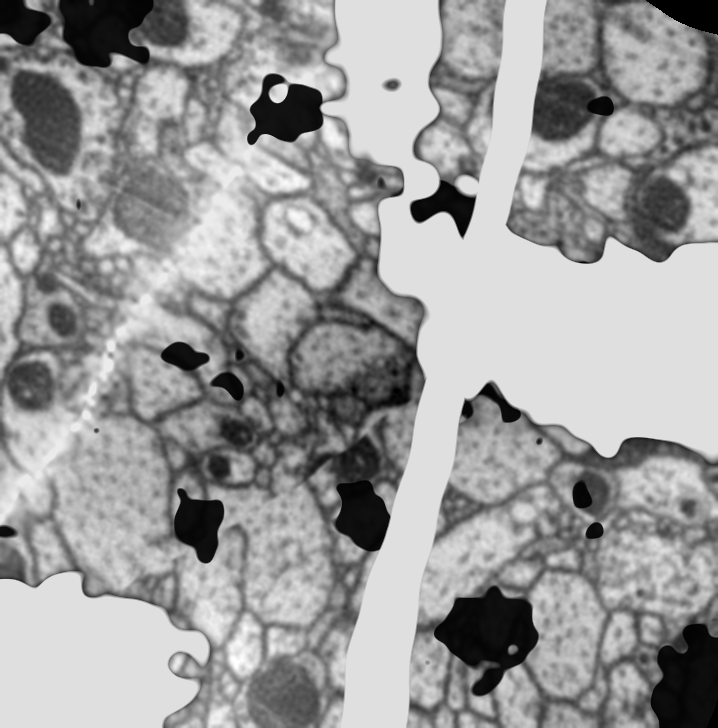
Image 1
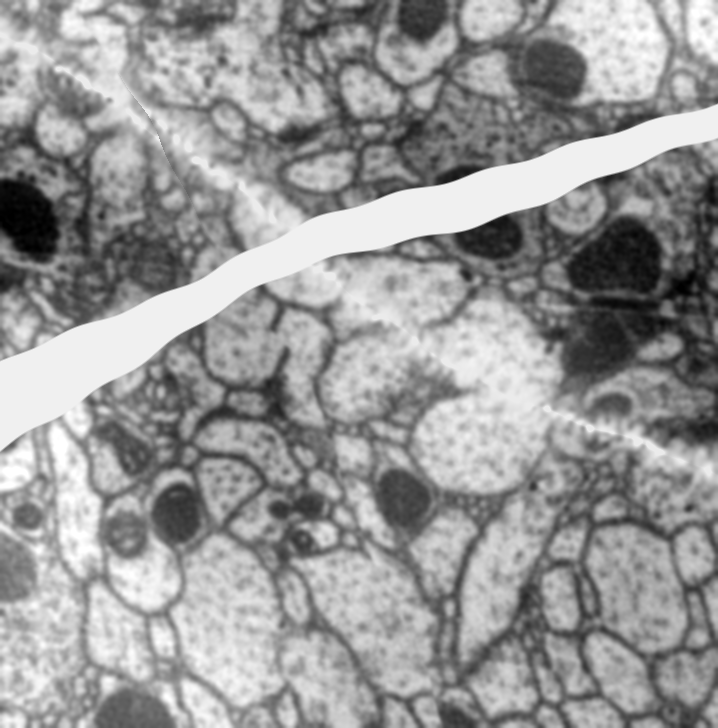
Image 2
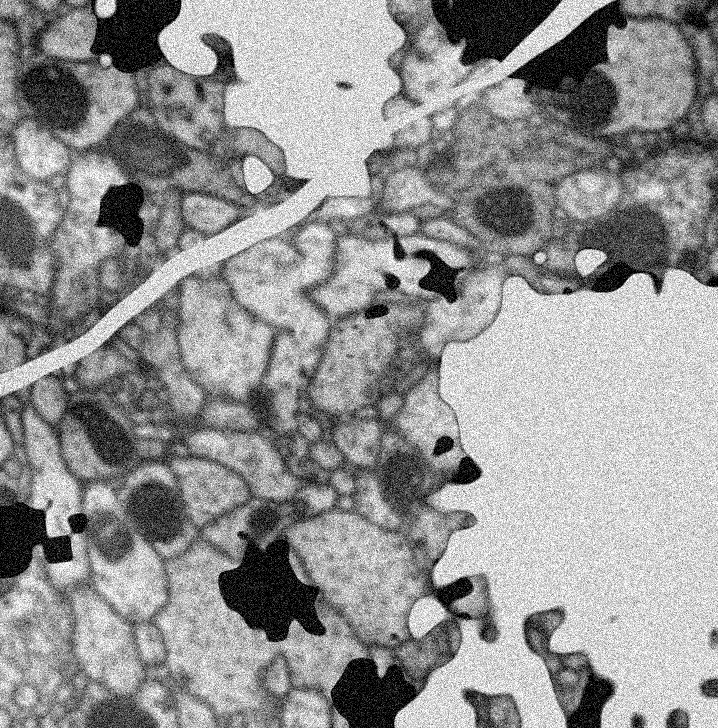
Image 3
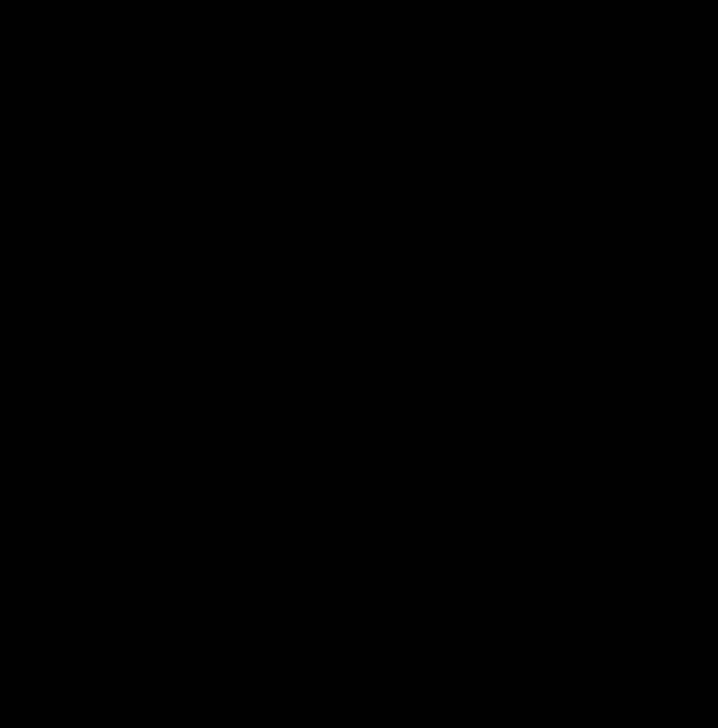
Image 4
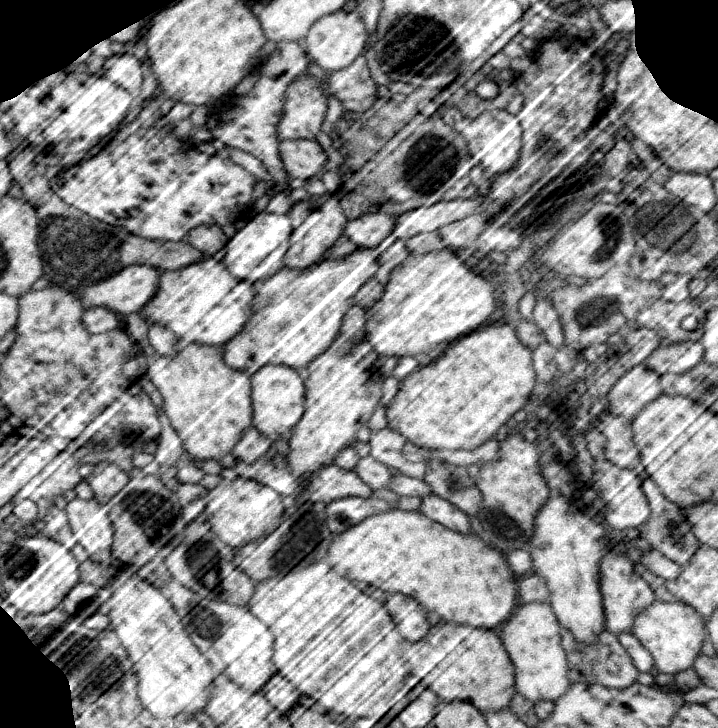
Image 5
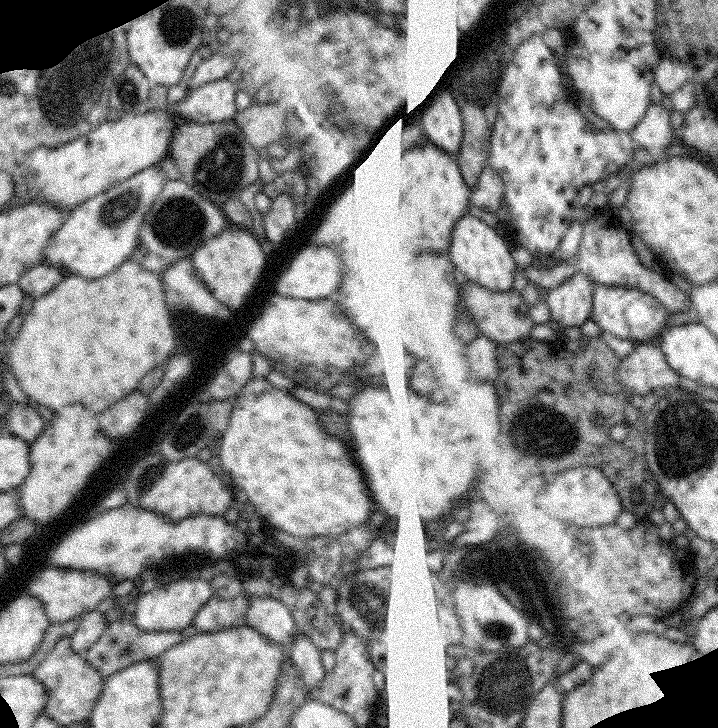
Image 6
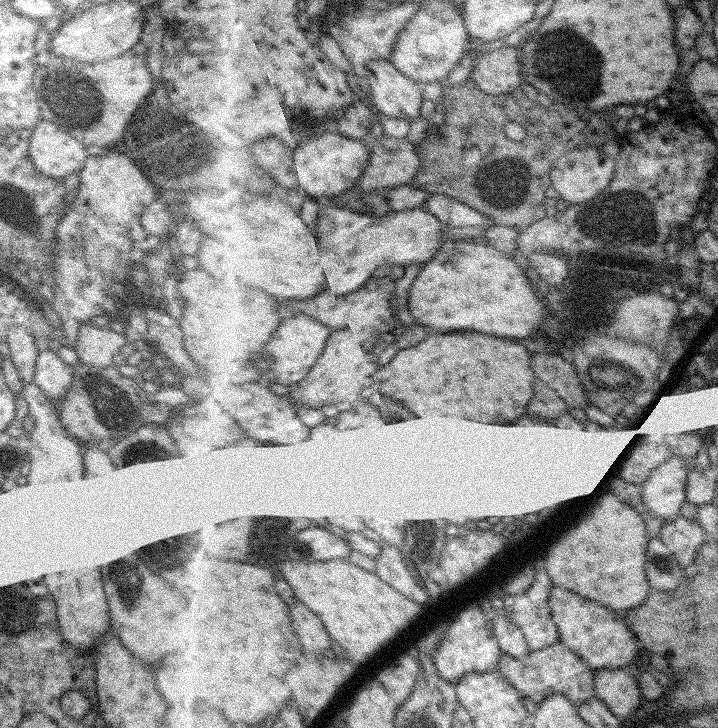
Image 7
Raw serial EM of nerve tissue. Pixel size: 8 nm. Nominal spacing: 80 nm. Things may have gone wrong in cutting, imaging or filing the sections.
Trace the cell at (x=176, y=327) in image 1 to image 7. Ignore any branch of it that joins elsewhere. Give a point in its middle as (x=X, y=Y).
(x=268, y=418)

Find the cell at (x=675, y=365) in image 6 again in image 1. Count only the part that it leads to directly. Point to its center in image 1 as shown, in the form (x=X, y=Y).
(x=628, y=131)

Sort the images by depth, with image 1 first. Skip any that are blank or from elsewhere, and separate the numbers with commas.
1, 2, 3, 7, 6, 5

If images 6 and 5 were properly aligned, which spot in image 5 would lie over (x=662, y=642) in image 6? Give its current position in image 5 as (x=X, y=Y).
(x=629, y=62)

